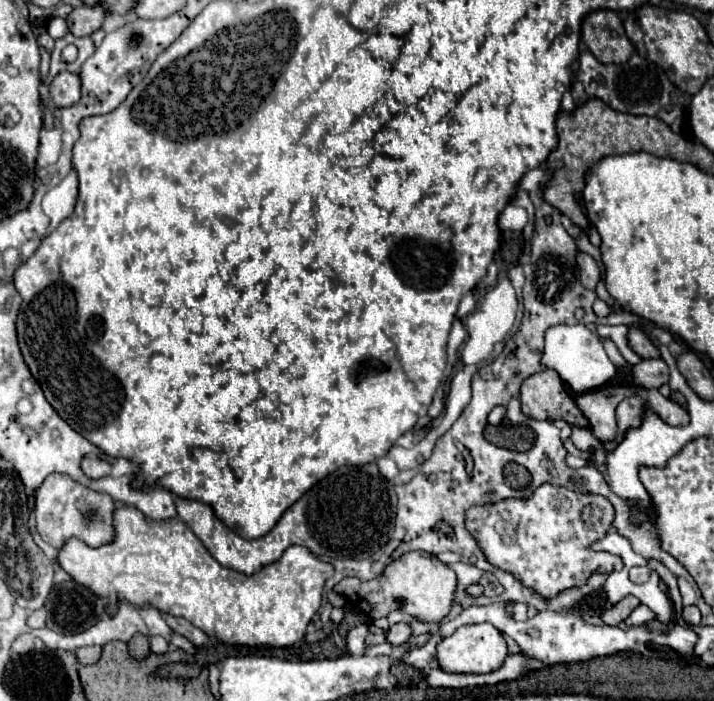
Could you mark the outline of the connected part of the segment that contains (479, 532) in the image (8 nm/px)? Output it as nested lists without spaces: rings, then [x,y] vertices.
[[[543,483],[527,499],[503,499],[469,507],[465,527],[491,565],[511,571],[525,587],[531,587],[543,599],[551,599],[559,591],[581,587],[593,573],[611,573],[623,567],[617,555],[591,549],[591,543],[609,531],[613,519],[615,509],[603,495],[583,495]]]

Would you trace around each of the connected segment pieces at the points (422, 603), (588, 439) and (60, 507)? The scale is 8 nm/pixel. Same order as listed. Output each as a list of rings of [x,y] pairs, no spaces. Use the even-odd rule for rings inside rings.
[[[411,551],[389,563],[383,575],[371,581],[345,577],[335,585],[335,591],[353,601],[371,619],[381,619],[387,617],[389,611],[401,609],[421,623],[439,623],[451,609],[455,583],[457,583],[455,573],[435,555],[425,551]]]
[[[573,427],[571,439],[573,439],[573,443],[575,443],[579,449],[583,449],[583,451],[587,451],[587,449],[597,449],[597,447],[599,447],[599,445],[597,445],[597,439],[593,437],[593,433],[591,433],[589,427]]]
[[[55,473],[49,475],[35,493],[35,519],[37,519],[37,533],[53,547],[61,547],[65,539],[79,537],[89,547],[101,547],[113,539],[113,509],[115,501],[105,495],[91,491],[69,475]]]

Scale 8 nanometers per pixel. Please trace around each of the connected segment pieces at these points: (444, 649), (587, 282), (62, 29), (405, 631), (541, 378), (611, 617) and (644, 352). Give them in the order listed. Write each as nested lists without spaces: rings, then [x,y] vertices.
[[[491,623],[459,627],[453,635],[443,637],[441,643],[437,645],[439,667],[449,673],[489,673],[499,669],[505,657],[507,657],[507,643]]]
[[[579,251],[579,255],[577,255],[577,269],[579,269],[579,281],[583,283],[583,287],[595,289],[595,285],[599,281],[599,267],[597,267],[595,259],[591,255]]]
[[[51,19],[51,23],[49,23],[49,35],[53,37],[53,39],[61,39],[63,35],[67,33],[67,23],[65,23],[65,19]]]
[[[395,623],[395,625],[391,625],[389,631],[387,631],[387,643],[391,643],[391,645],[401,645],[401,643],[405,643],[409,637],[411,637],[411,629],[409,629],[409,625],[405,625],[405,623]]]
[[[543,369],[523,381],[521,407],[523,413],[531,419],[562,419],[569,425],[589,425],[579,407],[575,405],[573,397],[567,393],[559,373],[551,369]]]
[[[629,595],[629,597],[625,597],[623,601],[619,601],[617,605],[613,605],[609,611],[605,611],[605,613],[603,613],[603,621],[605,621],[607,625],[619,625],[619,623],[623,623],[623,621],[631,615],[631,611],[633,611],[637,605],[639,605],[639,599],[635,599],[633,595]]]
[[[635,325],[629,327],[629,333],[627,333],[627,339],[629,339],[629,347],[641,355],[643,359],[653,359],[653,357],[659,357],[659,351],[657,347],[649,341],[649,337]]]

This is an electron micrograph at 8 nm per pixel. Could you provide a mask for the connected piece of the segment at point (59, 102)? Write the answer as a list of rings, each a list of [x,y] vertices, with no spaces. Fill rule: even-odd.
[[[59,73],[51,83],[51,97],[57,107],[67,107],[79,101],[79,75]]]

